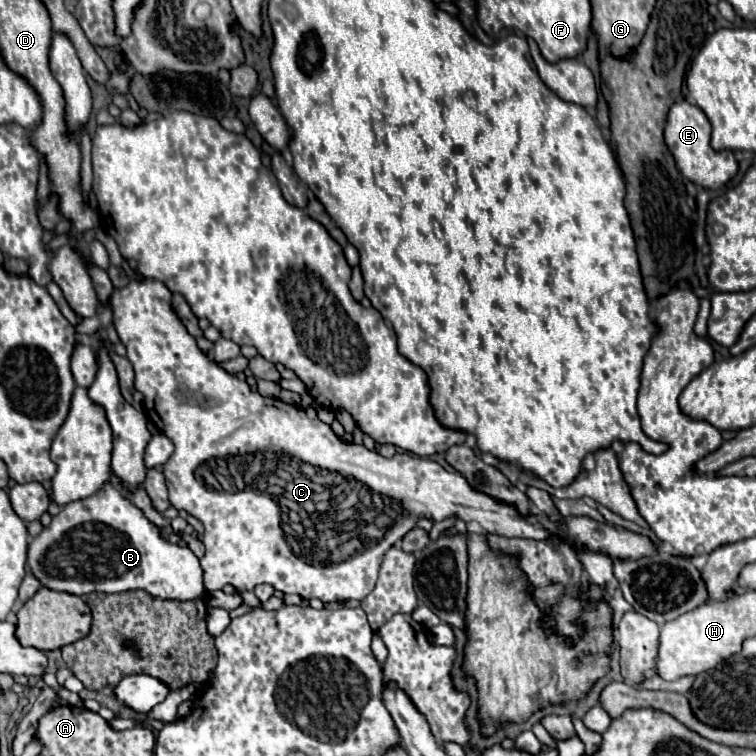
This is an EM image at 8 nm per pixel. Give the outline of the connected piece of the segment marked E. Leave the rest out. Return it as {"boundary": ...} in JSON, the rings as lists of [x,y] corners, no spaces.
{"boundary":[[[678,101],[670,107],[664,139],[678,165],[678,171],[700,187],[720,189],[738,173],[738,163],[730,151],[714,151],[710,147],[710,121],[702,109],[688,101]]]}

